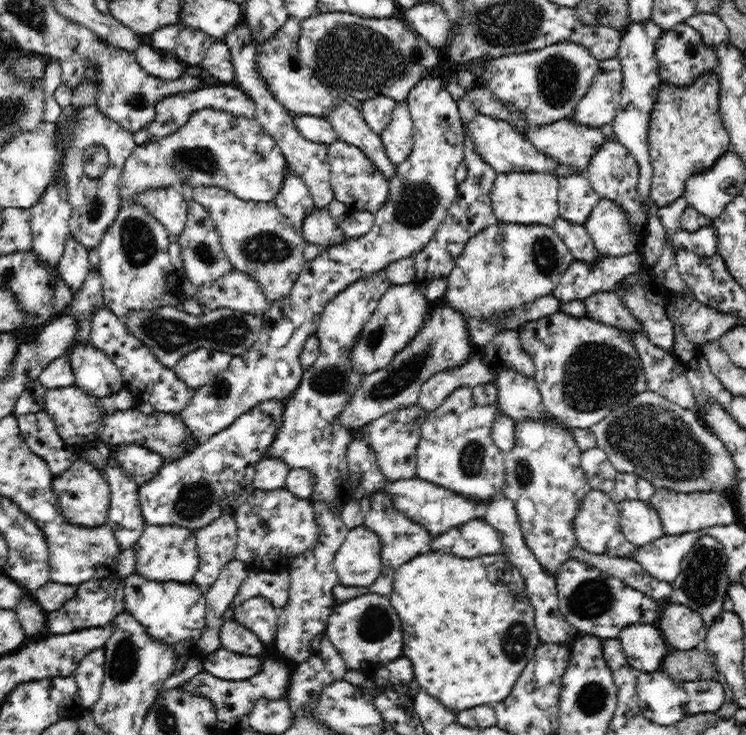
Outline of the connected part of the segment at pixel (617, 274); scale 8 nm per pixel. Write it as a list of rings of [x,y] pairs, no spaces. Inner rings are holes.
[[[639,252],[617,257],[600,257],[594,264],[574,260],[551,295],[563,303],[584,300],[596,292],[612,292],[622,278],[634,274],[643,264]]]

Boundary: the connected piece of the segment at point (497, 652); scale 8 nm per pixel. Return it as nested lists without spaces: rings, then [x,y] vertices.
[[[426,551],[417,554],[408,562],[401,564],[394,572],[393,589],[388,595],[389,601],[396,609],[396,613],[402,618],[402,630],[404,630],[403,657],[408,658],[413,665],[415,681],[426,690],[433,698],[436,698],[446,708],[459,713],[460,711],[477,707],[478,705],[493,706],[510,696],[516,680],[522,676],[527,664],[534,658],[536,650],[540,646],[538,630],[535,624],[535,610],[526,594],[526,585],[521,572],[508,560],[504,554],[484,555],[476,558],[462,558],[442,551]]]

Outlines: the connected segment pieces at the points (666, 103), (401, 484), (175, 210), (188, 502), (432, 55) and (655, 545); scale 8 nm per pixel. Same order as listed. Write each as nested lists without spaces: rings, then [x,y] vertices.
[[[716,72],[698,76],[690,86],[664,83],[659,86],[650,122],[649,154],[653,167],[650,197],[662,208],[684,195],[690,176],[714,166],[728,150],[730,138],[719,113],[719,78]]]
[[[418,477],[388,481],[388,485],[383,490],[392,497],[398,511],[404,513],[410,520],[426,527],[426,530],[433,537],[444,534],[444,532],[448,532],[456,526],[462,526],[462,524],[474,519],[484,519],[485,510],[489,505],[488,503],[482,503],[482,501],[476,503],[474,499],[468,499],[464,495]]]
[[[173,186],[144,190],[137,194],[133,203],[140,204],[173,237],[179,235],[186,226],[189,205]]]
[[[286,399],[268,400],[242,414],[222,432],[198,444],[182,458],[165,462],[148,482],[139,485],[138,504],[146,525],[176,525],[191,531],[204,528],[222,514],[232,515],[255,489],[256,465],[282,426]]]
[[[318,12],[301,22],[297,43],[302,63],[311,68],[314,76],[324,86],[336,96],[354,96],[362,102],[380,94],[396,101],[404,101],[414,86],[428,77],[434,66],[438,66],[443,56],[441,49],[430,46],[420,35],[408,28],[401,16],[362,18],[346,12]]]
[[[704,531],[689,532],[678,536],[662,535],[632,554],[636,562],[654,578],[671,583],[681,571],[681,562]]]

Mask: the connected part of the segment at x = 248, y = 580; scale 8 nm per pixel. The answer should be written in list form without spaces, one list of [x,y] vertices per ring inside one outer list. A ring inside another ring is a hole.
[[[251,570],[240,585],[231,606],[240,606],[252,596],[267,598],[274,608],[280,610],[286,606],[289,598],[289,571],[256,572]]]

